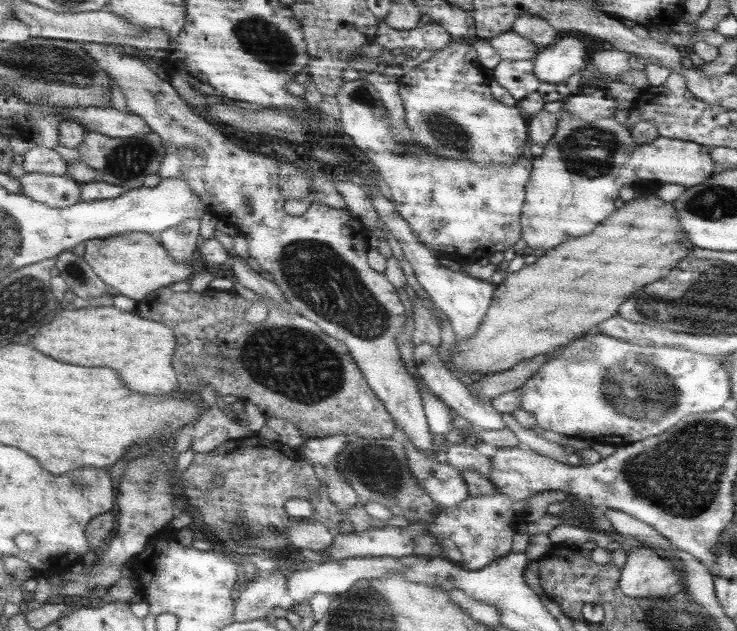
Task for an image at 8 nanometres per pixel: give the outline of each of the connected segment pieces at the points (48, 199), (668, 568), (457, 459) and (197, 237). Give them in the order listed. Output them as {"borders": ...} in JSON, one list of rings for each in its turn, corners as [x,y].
{"borders":[[[[25,173],[19,178],[21,194],[50,207],[67,208],[80,201],[82,187],[67,175]]],[[[646,547],[631,549],[626,553],[626,561],[620,568],[618,588],[630,600],[638,598],[663,598],[675,596],[683,590],[683,579],[679,571],[669,559],[659,557]]],[[[451,444],[446,447],[445,464],[460,473],[464,470],[472,470],[485,478],[489,478],[488,470],[490,470],[490,466],[488,463],[490,460],[481,455],[472,446]]],[[[194,218],[167,228],[159,238],[173,258],[186,261],[197,255],[202,240],[199,230],[201,230],[201,220]]]]}

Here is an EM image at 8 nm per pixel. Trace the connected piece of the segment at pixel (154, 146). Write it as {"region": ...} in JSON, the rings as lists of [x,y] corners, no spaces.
{"region":[[[93,131],[87,133],[79,145],[82,161],[97,171],[97,182],[114,183],[136,189],[143,186],[149,174],[157,174],[166,155],[163,139],[154,132],[131,138],[111,138],[106,134]]]}

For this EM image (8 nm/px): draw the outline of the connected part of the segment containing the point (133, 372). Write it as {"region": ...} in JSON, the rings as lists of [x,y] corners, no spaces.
{"region":[[[103,306],[94,309],[77,309],[60,311],[59,316],[55,316],[51,324],[40,328],[41,332],[35,336],[33,346],[37,350],[43,350],[43,354],[51,358],[59,358],[61,362],[79,362],[79,366],[107,366],[113,368],[123,376],[123,380],[141,394],[171,394],[175,388],[179,388],[178,372],[171,364],[173,354],[177,350],[177,336],[175,332],[161,324],[161,322],[152,322],[137,316],[135,312],[129,314],[127,311],[117,310],[112,306]]]}

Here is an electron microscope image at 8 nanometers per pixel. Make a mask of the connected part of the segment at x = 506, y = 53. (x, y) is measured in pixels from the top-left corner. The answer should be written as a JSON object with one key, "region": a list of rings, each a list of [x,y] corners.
{"region":[[[511,31],[492,36],[488,42],[500,60],[524,61],[537,54],[535,45],[530,40]]]}

